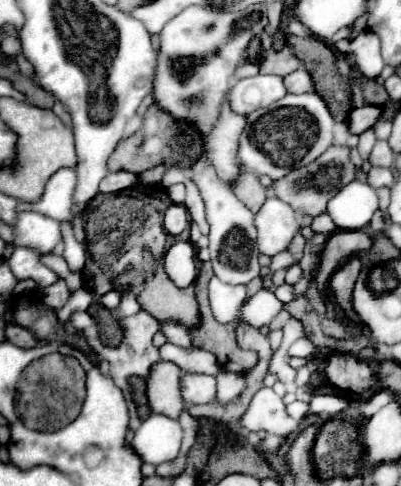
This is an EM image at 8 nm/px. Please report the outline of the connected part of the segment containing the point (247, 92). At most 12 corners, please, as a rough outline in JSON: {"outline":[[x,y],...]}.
{"outline":[[257,73],[227,91],[231,111],[269,107],[285,97],[279,75]]}

